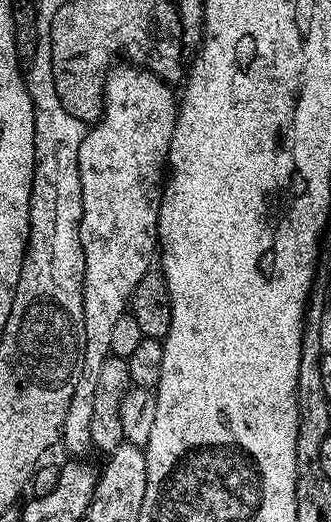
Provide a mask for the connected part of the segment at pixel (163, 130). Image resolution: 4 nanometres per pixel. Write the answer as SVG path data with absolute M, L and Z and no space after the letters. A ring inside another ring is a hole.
M126 64L127 66L116 65L107 76L107 87L103 93L103 114L98 122L88 129L85 140L81 140L81 148L77 156L79 165L79 175L81 176L81 200L83 201L83 211L79 221L79 239L81 248L85 252L85 276L83 277L83 364L79 368L79 375L75 377L75 387L73 396L69 400L67 415L63 421L63 432L61 435L61 446L68 450L68 455L83 456L86 450L92 449L91 427L93 421L93 403L97 393L97 384L101 380L101 364L105 364L107 358L112 357L111 337L113 328L117 325L117 320L121 320L123 314L128 313L129 303L137 284L141 284L141 276L145 276L148 270L152 269L154 260L157 258L157 239L159 236L159 205L163 199L163 188L165 185L165 167L167 166L167 153L173 140L173 128L175 127L175 116L177 113L177 94L170 85L158 78L153 71L144 68L139 64Z

